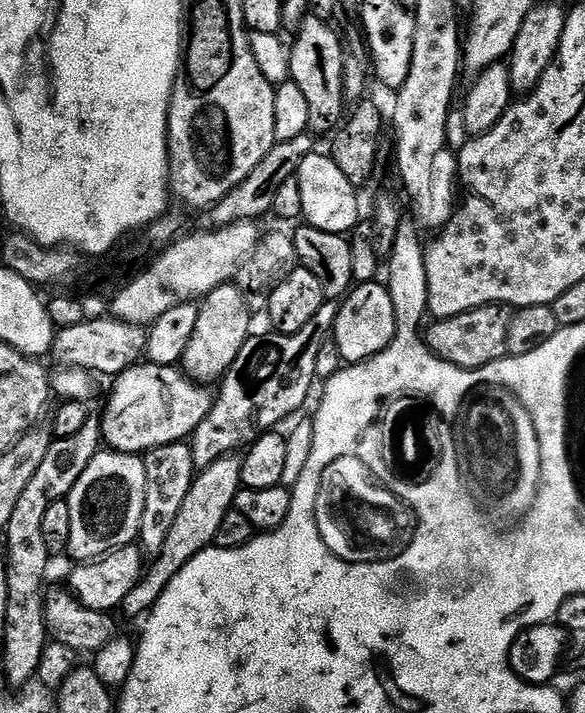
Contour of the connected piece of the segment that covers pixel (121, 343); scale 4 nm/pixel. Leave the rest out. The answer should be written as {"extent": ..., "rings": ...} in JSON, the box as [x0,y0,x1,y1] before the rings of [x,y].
{"extent":[54,318,150,377],"rings":[[[86,318],[81,324],[75,324],[69,328],[61,328],[56,333],[54,356],[57,356],[61,361],[61,365],[70,368],[85,368],[87,371],[101,371],[103,374],[108,374],[115,377],[117,374],[126,371],[133,365],[137,365],[141,358],[140,355],[145,355],[146,349],[150,344],[150,336],[141,325],[136,323],[128,323],[125,320],[117,318],[107,318],[108,320],[92,320]]]}

